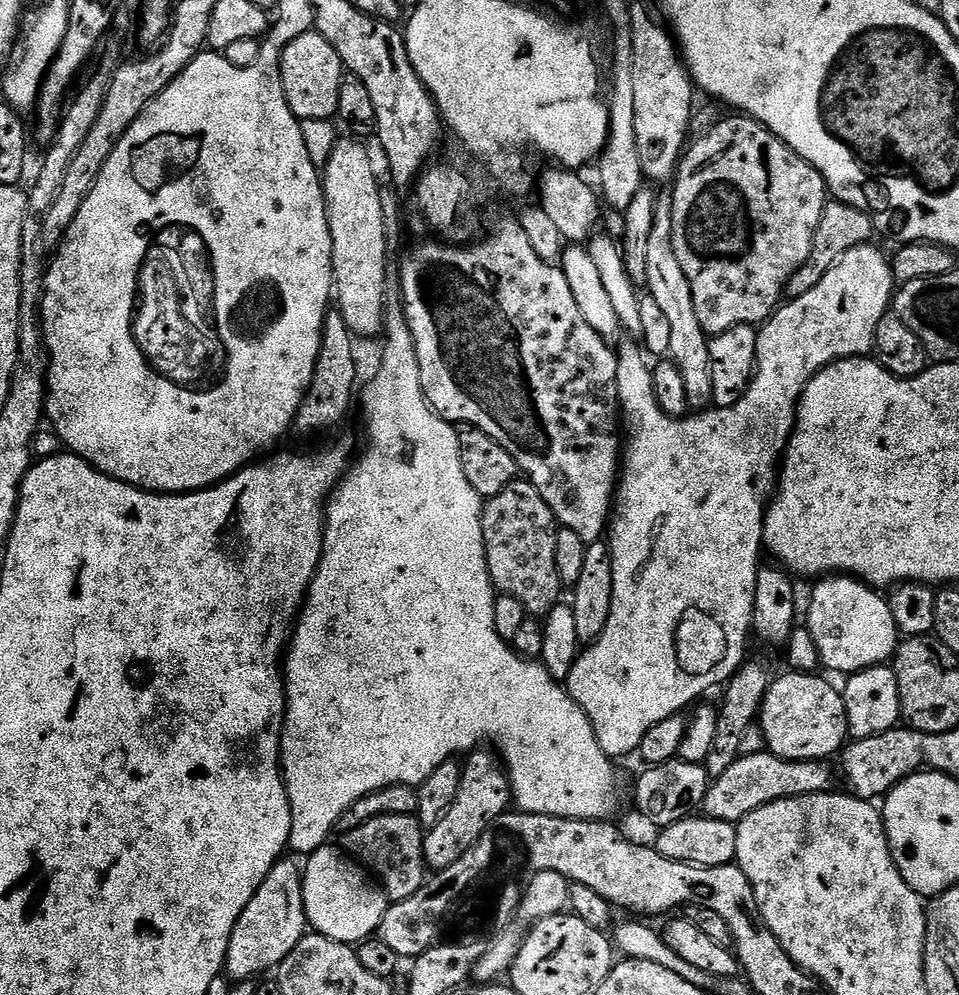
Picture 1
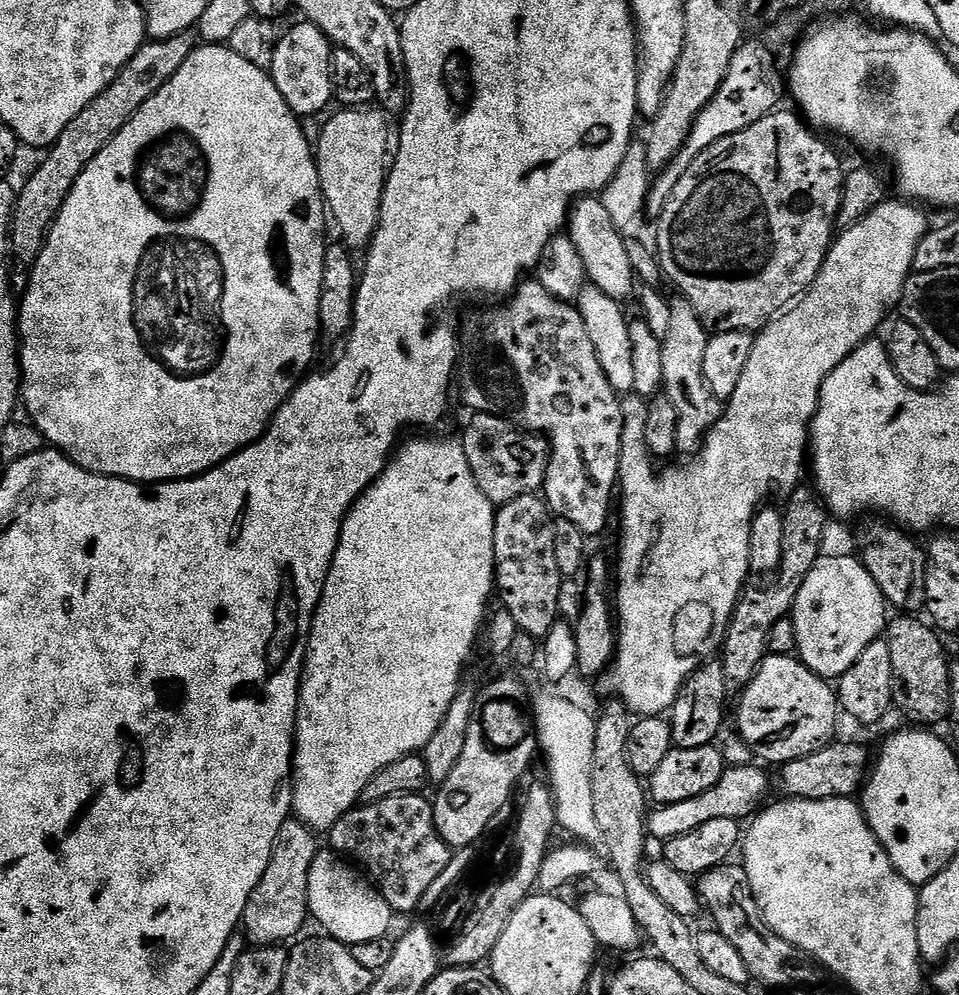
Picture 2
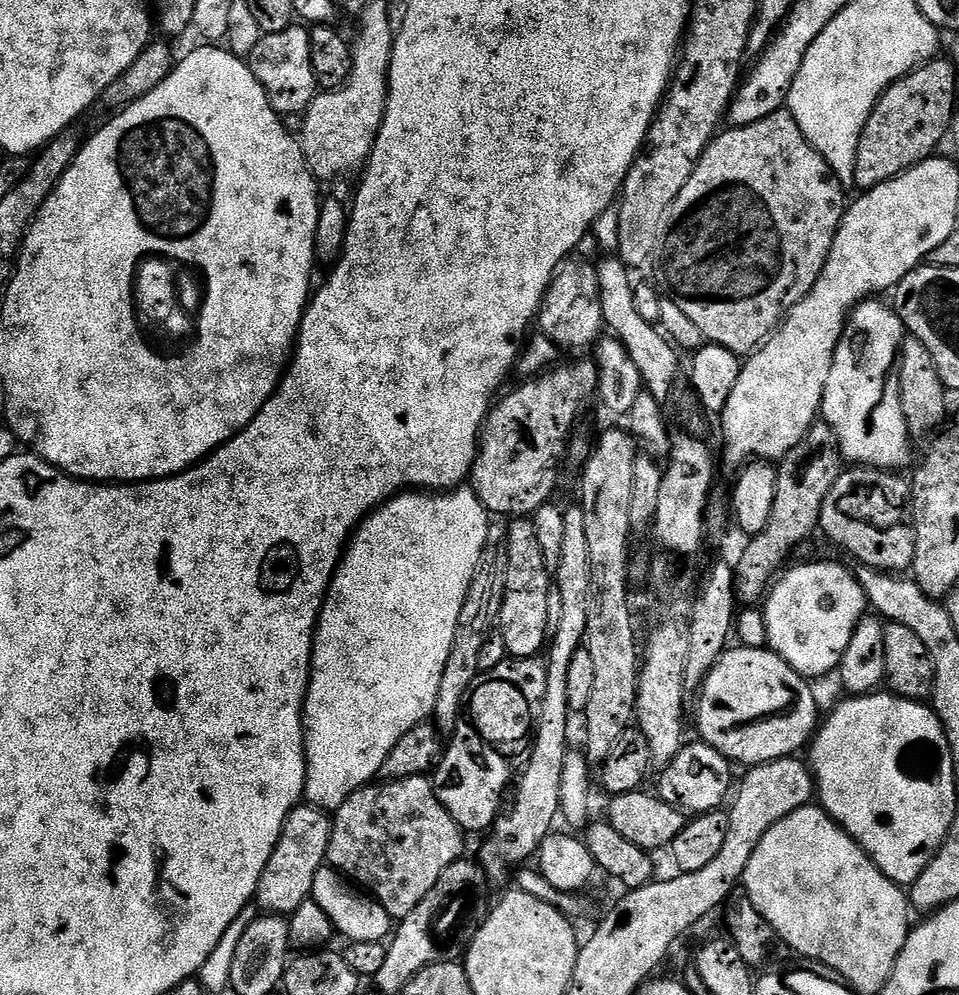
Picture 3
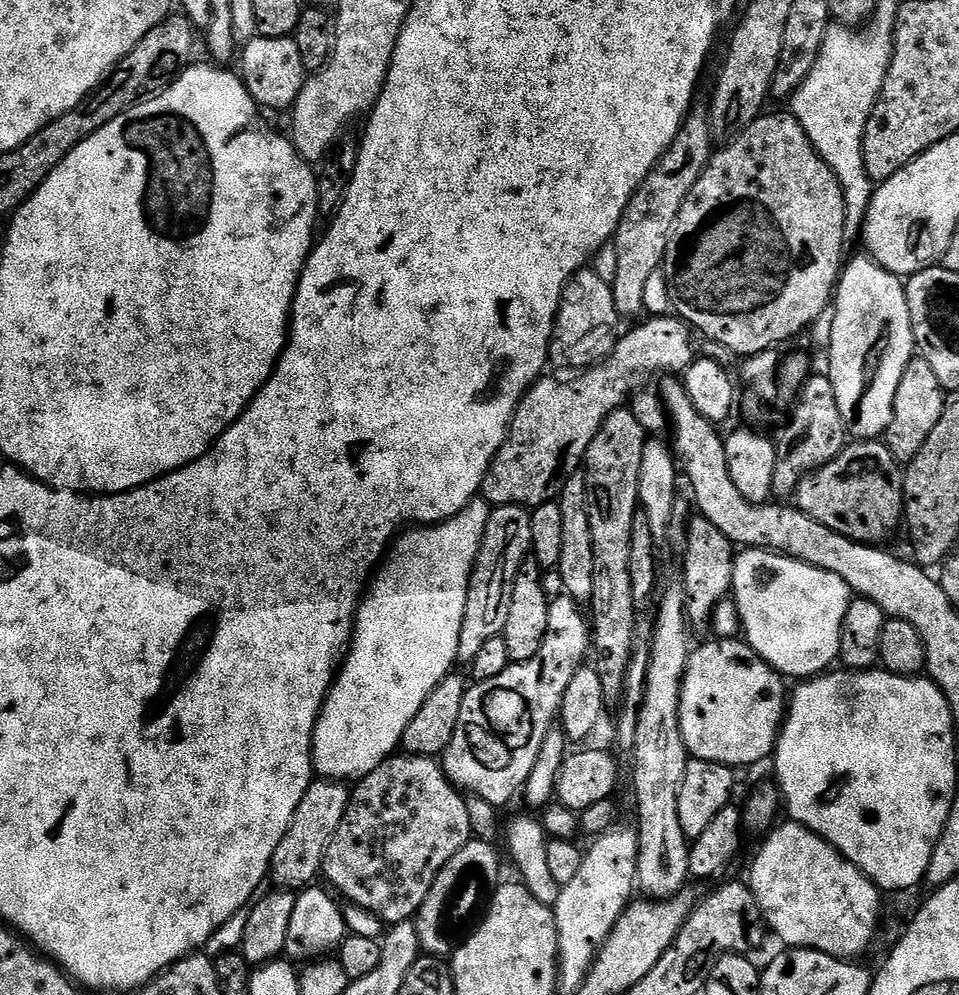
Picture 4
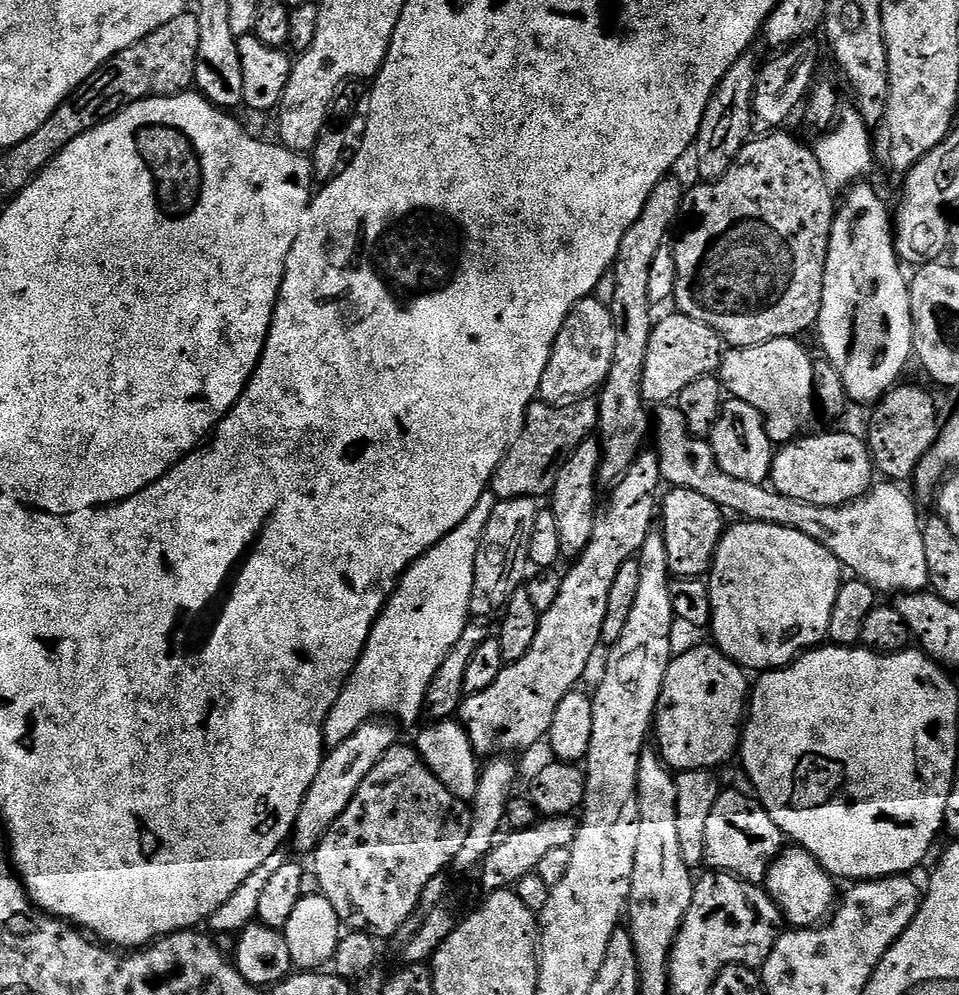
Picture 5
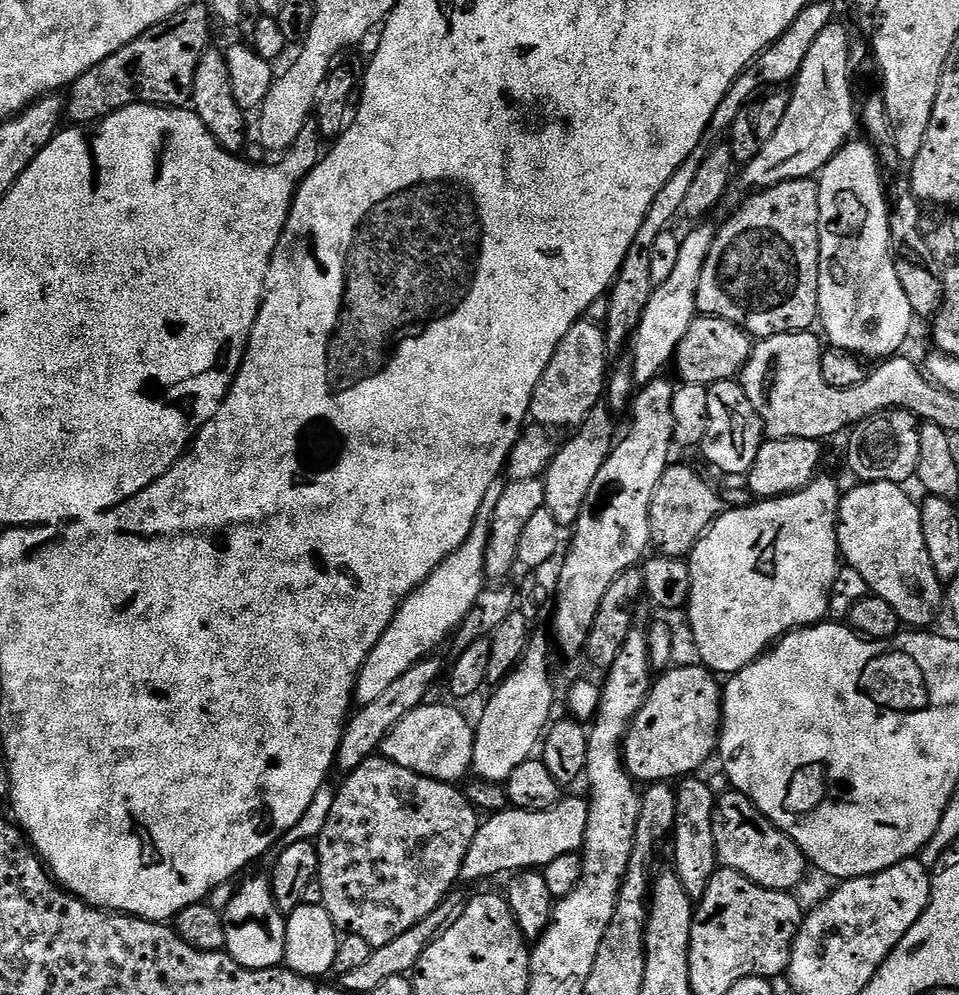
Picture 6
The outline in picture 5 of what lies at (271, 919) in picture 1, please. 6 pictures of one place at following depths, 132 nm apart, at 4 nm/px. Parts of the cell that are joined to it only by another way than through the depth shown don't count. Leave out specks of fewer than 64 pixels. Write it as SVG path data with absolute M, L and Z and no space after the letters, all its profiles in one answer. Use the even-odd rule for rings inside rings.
M373 718L364 724L346 742L338 742L338 746L328 748L324 760L318 766L318 774L314 774L314 782L310 782L310 790L306 790L306 798L302 802L302 810L298 810L298 818L292 827L290 844L300 852L315 853L320 839L328 833L330 826L338 822L342 810L350 806L350 798L358 794L358 786L362 786L362 778L378 766L382 754L390 750L398 742L398 736L390 725Z

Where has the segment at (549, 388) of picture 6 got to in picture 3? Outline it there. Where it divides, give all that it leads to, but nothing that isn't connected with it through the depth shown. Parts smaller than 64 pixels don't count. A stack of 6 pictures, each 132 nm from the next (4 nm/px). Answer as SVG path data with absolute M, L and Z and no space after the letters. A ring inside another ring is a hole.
M576 254L556 269L556 277L540 307L538 328L561 349L591 349L601 339L600 331L605 331L606 325L600 301L600 274L595 263L591 264L590 261L583 260L580 254Z

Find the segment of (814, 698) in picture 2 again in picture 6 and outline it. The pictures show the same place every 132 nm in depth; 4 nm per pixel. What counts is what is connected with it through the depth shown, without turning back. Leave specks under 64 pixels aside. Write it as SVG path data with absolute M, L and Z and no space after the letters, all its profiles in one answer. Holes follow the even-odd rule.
M696 664L661 671L624 739L624 764L628 773L645 785L676 782L699 773L696 771L711 756L713 759L717 751L721 719L722 684L707 668Z

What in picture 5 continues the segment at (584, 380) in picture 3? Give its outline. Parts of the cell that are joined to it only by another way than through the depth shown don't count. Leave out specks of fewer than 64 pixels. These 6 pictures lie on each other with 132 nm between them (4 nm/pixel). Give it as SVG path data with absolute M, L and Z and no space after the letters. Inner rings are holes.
M679 314L664 316L661 320L659 317L652 326L644 377L640 383L645 401L652 406L668 406L679 401L682 390L686 390L690 382L719 373L725 351L724 341L710 326ZM595 399L565 402L559 406L534 402L524 415L524 429L504 455L504 461L492 476L490 491L496 500L510 498L547 497L558 478L558 470L568 461L568 455L597 431L600 423L600 405Z

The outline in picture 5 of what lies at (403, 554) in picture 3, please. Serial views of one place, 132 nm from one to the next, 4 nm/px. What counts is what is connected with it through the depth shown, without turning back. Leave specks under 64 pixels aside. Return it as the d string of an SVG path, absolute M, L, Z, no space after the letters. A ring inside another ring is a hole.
M491 491L482 494L478 502L474 502L474 510L466 514L466 518L446 538L442 538L433 548L427 548L400 577L380 616L370 630L370 638L360 655L356 669L350 673L340 691L338 702L330 710L324 723L324 742L328 748L338 746L338 742L346 742L354 730L358 730L373 718L397 716L404 724L412 724L421 719L424 707L424 695L430 686L430 678L442 666L442 658L450 654L450 646L458 642L462 630L470 623L470 594L474 590L474 558L478 558L478 546L482 542L482 530L486 530L486 522L490 522L490 510L494 503Z

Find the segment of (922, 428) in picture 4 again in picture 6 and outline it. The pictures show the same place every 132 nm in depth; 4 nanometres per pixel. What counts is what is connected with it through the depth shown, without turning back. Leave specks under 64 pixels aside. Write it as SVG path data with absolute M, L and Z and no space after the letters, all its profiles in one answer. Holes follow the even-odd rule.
M900 408L886 409L884 412L876 413L872 417L867 417L865 420L855 425L850 432L852 437L848 440L848 468L857 476L855 479L866 484L873 484L874 482L890 482L891 484L898 484L901 486L907 485L907 480L909 479L911 481L913 477L915 477L916 467L918 466L918 438L920 437L920 425L921 421L917 419L915 414Z

